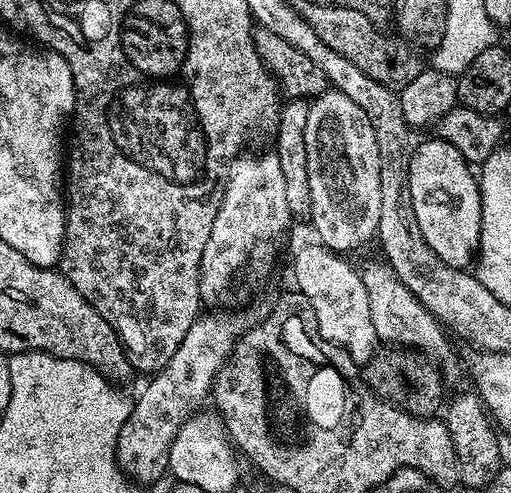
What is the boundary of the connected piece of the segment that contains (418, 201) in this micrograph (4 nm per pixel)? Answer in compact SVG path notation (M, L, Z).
M431 136L419 146L417 143L410 156L410 199L412 208L416 208L416 224L420 224L424 240L428 240L428 248L432 248L432 252L436 252L444 264L459 268L469 267L475 261L482 231L482 192L475 171L473 174L470 170L473 170L471 163L460 156L452 144L437 136Z

